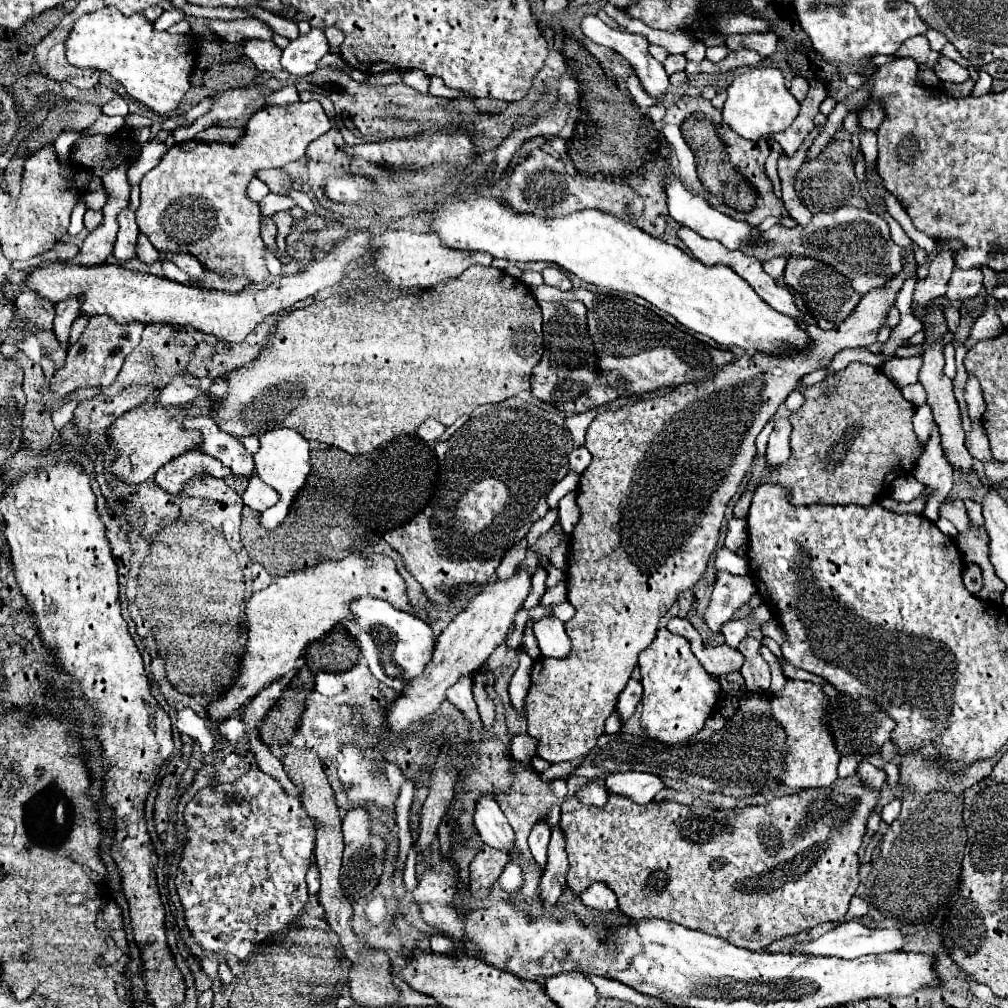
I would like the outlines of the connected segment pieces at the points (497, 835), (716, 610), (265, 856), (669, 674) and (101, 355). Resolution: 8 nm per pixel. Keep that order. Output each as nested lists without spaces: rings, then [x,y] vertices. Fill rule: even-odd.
[[[492,798],[478,800],[476,812],[474,812],[474,824],[476,824],[484,844],[488,844],[496,850],[504,850],[512,862],[522,862],[522,854],[516,846],[514,830],[508,824],[508,820],[496,800],[492,800]]]
[[[718,574],[712,602],[704,614],[704,620],[712,632],[720,632],[720,626],[732,620],[734,612],[740,610],[750,598],[756,594],[754,582],[750,576],[732,576],[732,574]]]
[[[250,770],[232,784],[206,786],[188,802],[184,820],[190,830],[176,876],[176,890],[184,906],[186,924],[204,950],[230,952],[244,960],[254,950],[254,944],[292,924],[306,904],[306,872],[314,850],[314,822],[302,804],[288,798],[278,782],[262,770]]]
[[[660,628],[650,648],[640,654],[638,666],[644,686],[640,722],[646,736],[666,746],[690,744],[690,740],[704,728],[706,718],[712,716],[720,702],[720,680],[704,670],[684,636],[672,634],[666,628]]]
[[[92,316],[86,330],[82,332],[80,340],[68,348],[66,364],[56,370],[52,380],[52,390],[56,398],[62,398],[70,392],[76,392],[78,388],[86,386],[110,386],[114,378],[118,376],[126,356],[140,344],[144,332],[142,322],[130,322],[130,324],[118,324],[112,316]]]

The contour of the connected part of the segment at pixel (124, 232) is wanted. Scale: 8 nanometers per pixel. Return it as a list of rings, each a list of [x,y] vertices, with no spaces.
[[[130,204],[118,214],[118,236],[116,236],[116,244],[114,244],[114,256],[120,258],[122,262],[132,260],[134,254],[134,244],[138,238],[138,226],[136,226],[136,216],[134,216],[134,208],[130,208]]]

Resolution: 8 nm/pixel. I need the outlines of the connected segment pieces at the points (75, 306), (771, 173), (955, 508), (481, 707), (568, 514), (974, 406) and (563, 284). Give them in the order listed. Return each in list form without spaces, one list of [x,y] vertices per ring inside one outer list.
[[[72,296],[60,304],[56,304],[56,320],[54,320],[54,332],[60,340],[60,344],[68,346],[68,338],[70,338],[70,328],[72,322],[80,316],[80,304],[82,300],[78,296]]]
[[[771,152],[768,156],[766,163],[765,163],[765,172],[769,179],[772,181],[774,186],[774,192],[779,199],[782,198],[781,188],[780,188],[780,180],[778,177],[777,171],[777,163],[779,159],[779,154],[776,152]]]
[[[954,500],[954,502],[942,504],[942,506],[940,506],[940,516],[948,518],[948,520],[958,528],[958,532],[974,530],[974,526],[972,526],[972,522],[970,522],[970,518],[968,518],[968,512],[966,512],[962,500]]]
[[[476,682],[474,700],[476,700],[476,704],[478,704],[478,712],[480,712],[480,718],[482,718],[484,726],[490,728],[492,722],[494,722],[494,702],[492,702],[490,696],[486,694],[486,684],[484,684],[484,682]]]
[[[570,492],[560,500],[560,506],[558,506],[558,520],[566,534],[572,532],[578,516],[580,516],[580,510],[576,506],[576,492]]]
[[[968,374],[968,380],[966,380],[966,388],[964,388],[964,398],[966,398],[966,404],[968,404],[968,414],[972,420],[980,420],[984,410],[986,410],[986,404],[984,404],[984,398],[982,398],[982,392],[980,392],[980,384],[976,378],[972,378]]]
[[[554,266],[546,268],[546,270],[542,272],[542,276],[544,276],[544,284],[548,284],[548,286],[560,288],[560,290],[572,290],[570,278],[568,278],[562,270],[558,270],[558,268],[554,268]]]

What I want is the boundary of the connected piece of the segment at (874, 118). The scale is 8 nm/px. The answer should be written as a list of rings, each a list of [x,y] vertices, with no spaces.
[[[870,100],[866,108],[860,112],[860,126],[866,130],[876,130],[886,118],[886,112],[880,104],[880,100]]]

